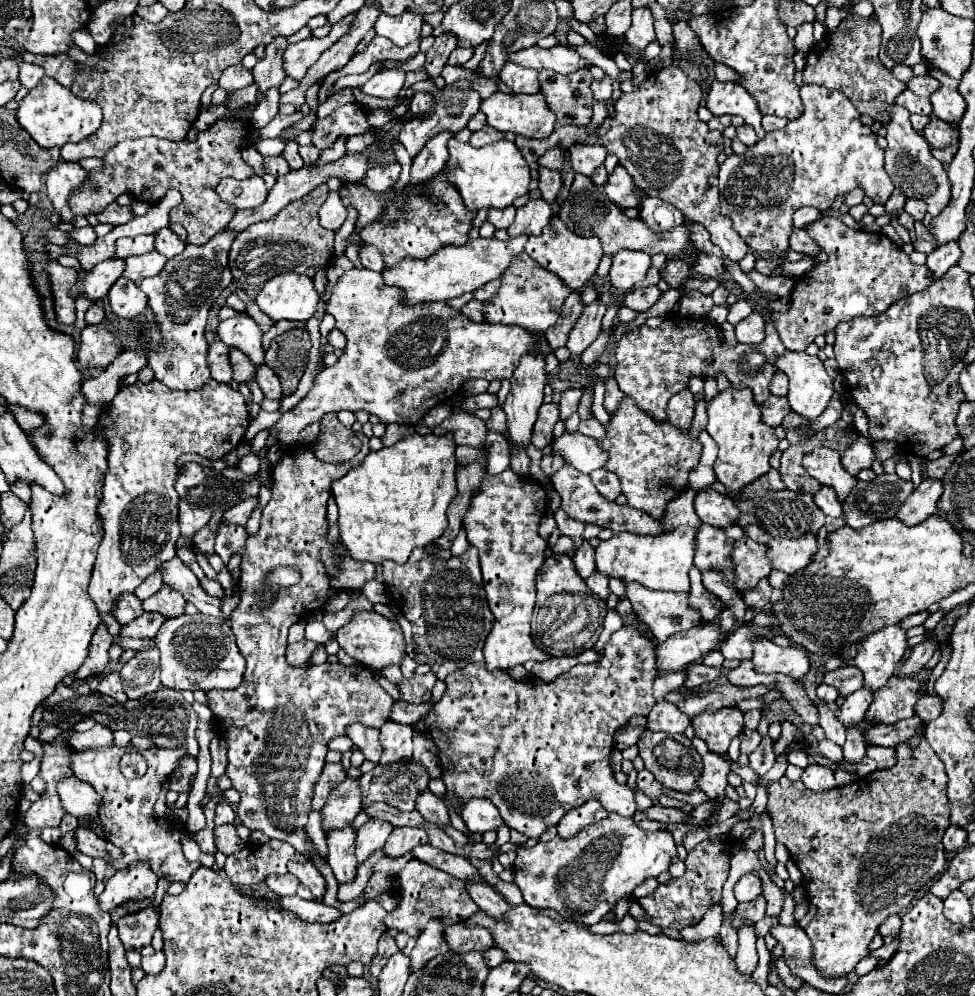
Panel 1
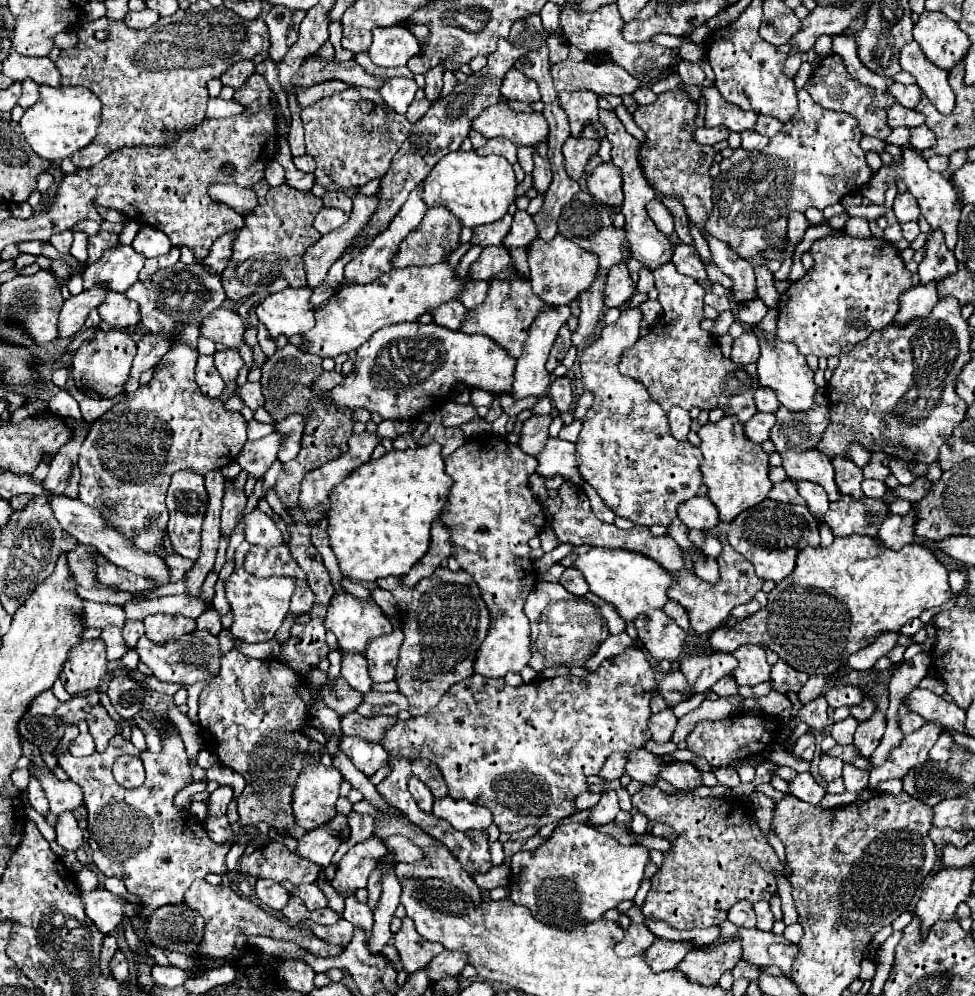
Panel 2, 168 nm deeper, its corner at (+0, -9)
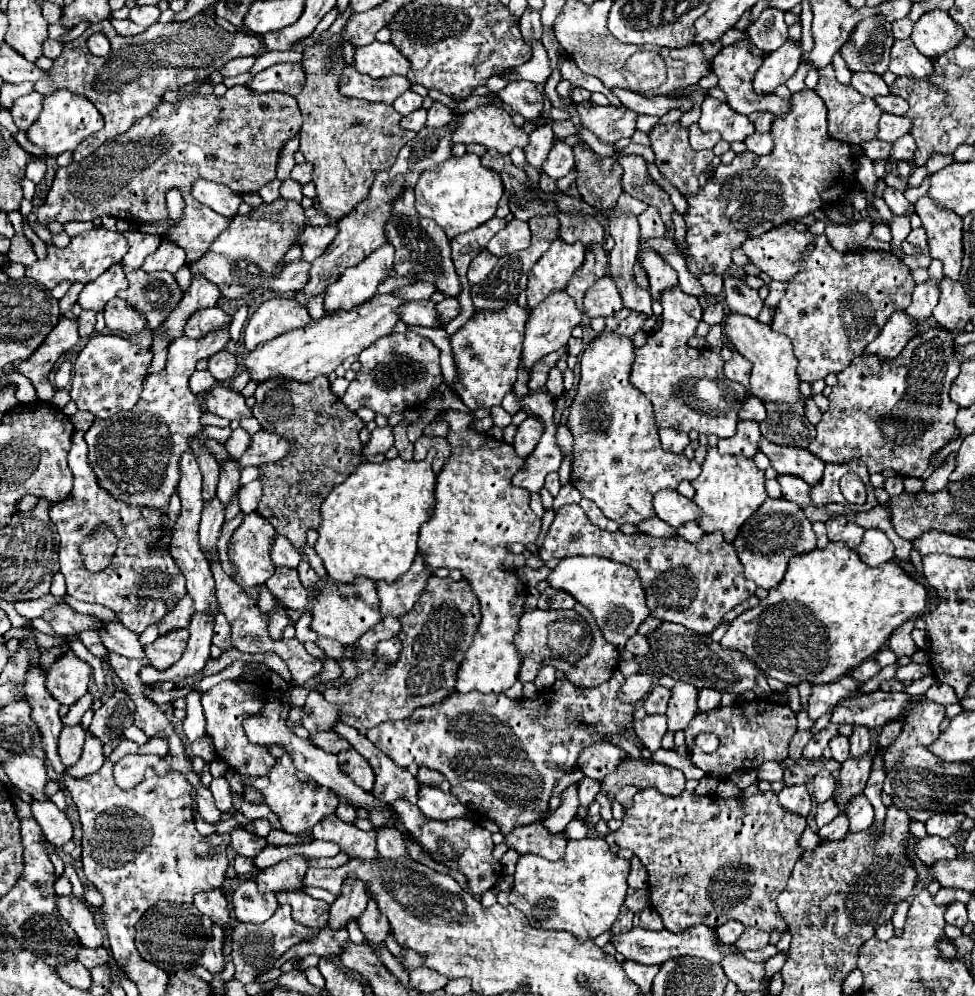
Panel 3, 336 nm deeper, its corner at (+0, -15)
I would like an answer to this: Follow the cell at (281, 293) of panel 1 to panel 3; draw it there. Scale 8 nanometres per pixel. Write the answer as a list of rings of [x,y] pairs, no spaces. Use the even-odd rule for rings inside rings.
[[[268,299],[248,319],[244,329],[244,347],[252,351],[258,343],[270,341],[286,331],[306,327],[310,321],[308,309],[296,299]]]

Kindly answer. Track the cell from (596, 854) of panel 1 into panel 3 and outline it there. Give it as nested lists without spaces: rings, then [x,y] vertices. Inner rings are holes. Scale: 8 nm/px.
[[[604,839],[568,841],[566,855],[560,861],[524,855],[518,859],[510,903],[520,909],[532,927],[570,931],[576,939],[586,941],[610,931],[616,921],[628,889],[626,877],[630,861],[616,857]]]

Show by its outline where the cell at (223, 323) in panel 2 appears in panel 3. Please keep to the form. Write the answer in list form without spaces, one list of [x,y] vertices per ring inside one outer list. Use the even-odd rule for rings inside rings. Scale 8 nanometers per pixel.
[[[206,307],[198,309],[190,315],[190,319],[184,325],[184,335],[190,339],[200,339],[200,335],[206,335],[208,331],[214,331],[216,327],[222,327],[224,323],[230,323],[230,315],[224,313],[220,307]]]

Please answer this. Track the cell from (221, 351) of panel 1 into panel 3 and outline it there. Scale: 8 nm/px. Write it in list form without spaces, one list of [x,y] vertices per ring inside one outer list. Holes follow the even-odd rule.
[[[194,371],[190,377],[190,389],[194,395],[204,395],[204,391],[210,391],[216,385],[216,379],[210,375],[210,371]]]

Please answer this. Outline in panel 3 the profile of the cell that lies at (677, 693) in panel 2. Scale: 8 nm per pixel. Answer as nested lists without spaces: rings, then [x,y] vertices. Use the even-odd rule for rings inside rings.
[[[654,685],[646,699],[644,699],[644,709],[648,715],[654,715],[654,713],[666,713],[666,705],[668,705],[668,699],[670,699],[670,689],[666,687],[660,687],[660,685]]]

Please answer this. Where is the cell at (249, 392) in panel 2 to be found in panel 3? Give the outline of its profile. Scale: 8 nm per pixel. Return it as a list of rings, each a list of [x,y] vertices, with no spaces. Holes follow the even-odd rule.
[[[216,385],[214,389],[210,389],[204,395],[204,405],[206,411],[224,417],[228,421],[252,415],[252,411],[246,407],[246,399],[242,397],[242,393],[230,391],[226,385]]]

